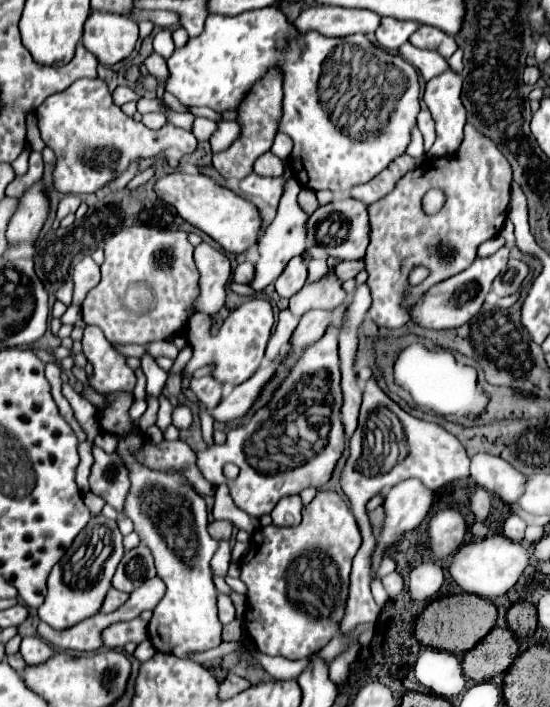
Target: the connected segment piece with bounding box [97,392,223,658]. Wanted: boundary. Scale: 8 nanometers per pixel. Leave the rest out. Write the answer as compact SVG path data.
M111 392L105 394L107 404L97 410L97 422L99 430L103 434L111 434L117 438L117 454L123 460L123 466L129 472L129 494L123 506L123 516L133 522L133 530L139 534L141 544L145 544L155 560L157 576L165 582L167 590L165 596L159 600L159 604L153 610L153 618L149 622L149 640L155 646L155 650L173 654L177 658L189 658L195 652L205 652L211 648L217 648L221 644L221 628L223 624L217 618L217 590L211 580L211 558L217 550L217 540L213 540L207 534L207 516L199 514L199 508L205 508L203 496L189 484L185 476L181 476L175 470L153 470L149 466L143 466L137 460L137 452L145 444L145 436L137 430L135 422L129 416L129 408L133 404L133 392Z

